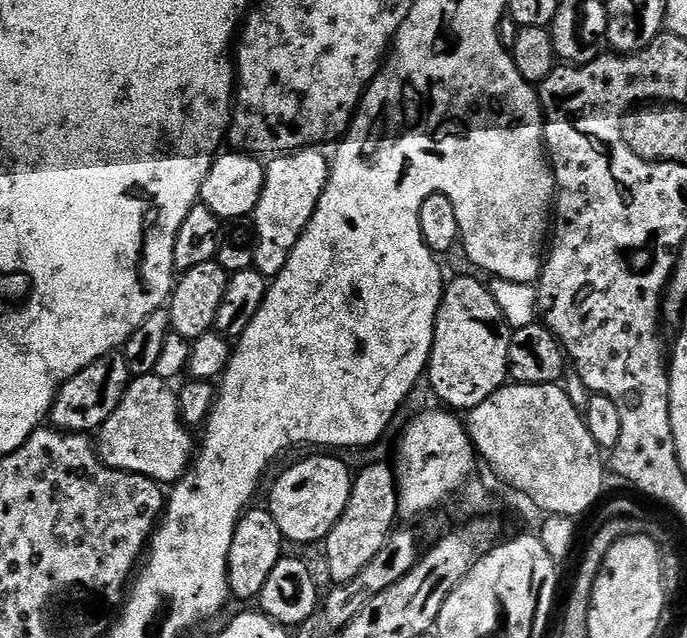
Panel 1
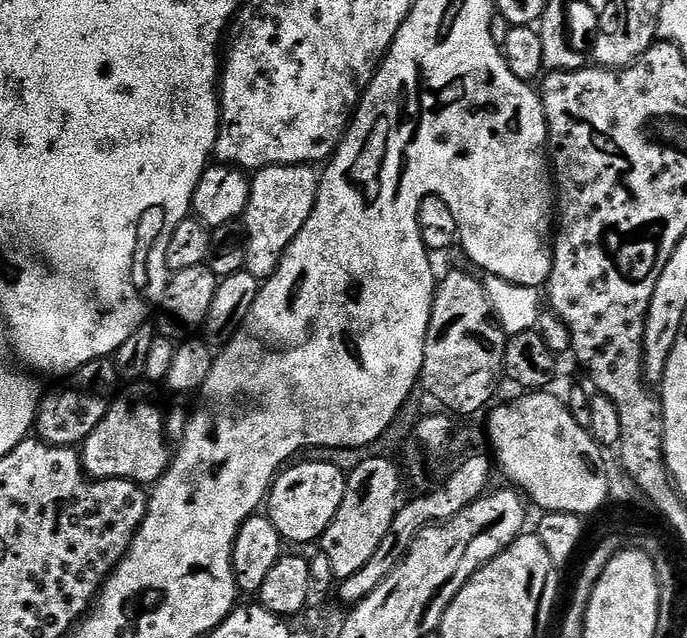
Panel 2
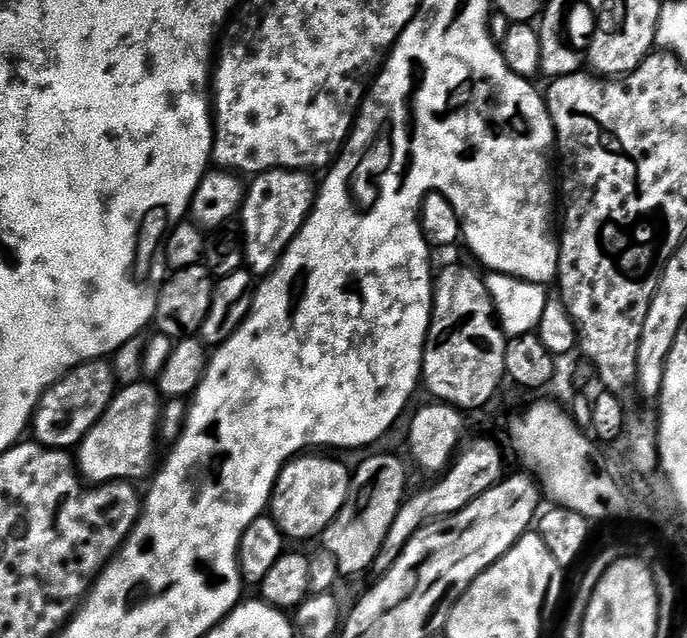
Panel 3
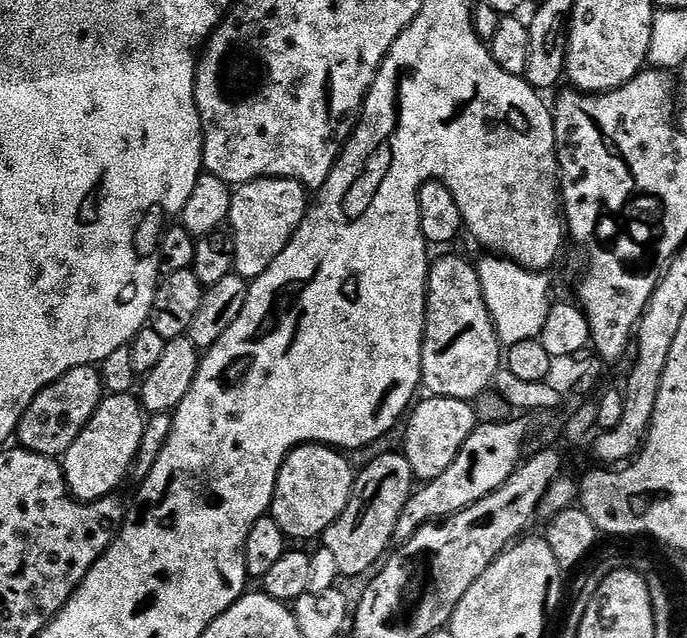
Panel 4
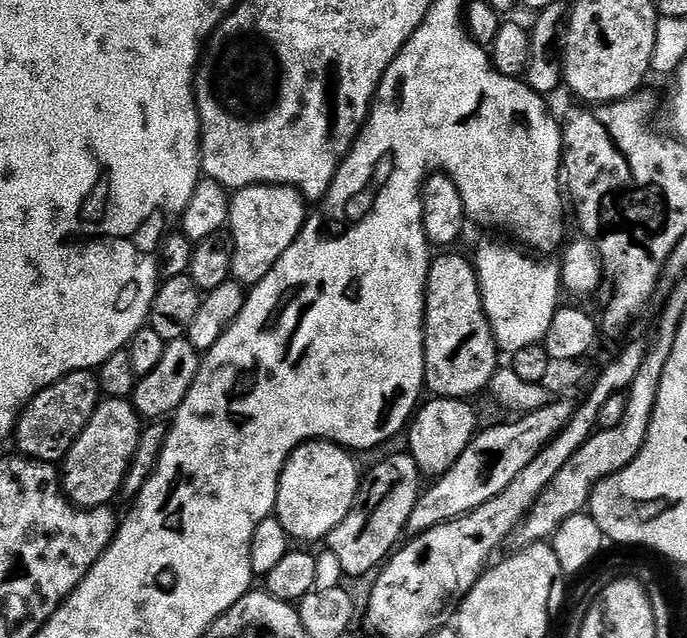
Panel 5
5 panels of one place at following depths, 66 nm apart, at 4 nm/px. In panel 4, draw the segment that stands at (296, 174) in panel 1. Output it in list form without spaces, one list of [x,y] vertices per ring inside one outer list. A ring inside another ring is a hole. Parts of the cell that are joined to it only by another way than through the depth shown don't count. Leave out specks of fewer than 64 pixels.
[[[252,180],[249,184],[239,185],[232,192],[232,205],[228,211],[226,221],[234,246],[234,272],[243,280],[254,281],[268,269],[270,262],[282,254],[284,247],[290,242],[290,238],[300,228],[304,220],[304,213],[310,207],[310,196],[304,185],[297,180]]]

